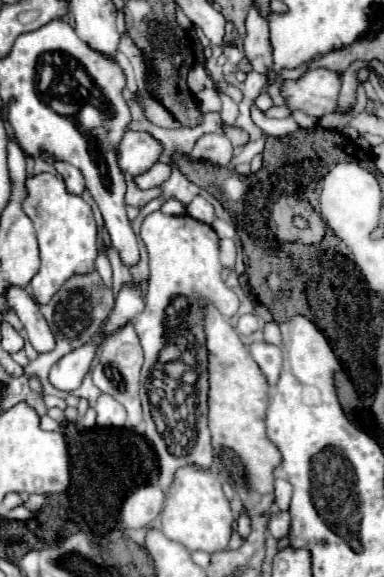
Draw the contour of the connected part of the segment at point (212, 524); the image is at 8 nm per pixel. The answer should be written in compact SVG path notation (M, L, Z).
M182 467L176 471L174 483L166 493L166 503L162 509L162 533L176 541L184 543L188 551L206 551L216 553L228 547L232 537L232 511L226 495L222 493L222 485L212 471L204 471L198 467Z

